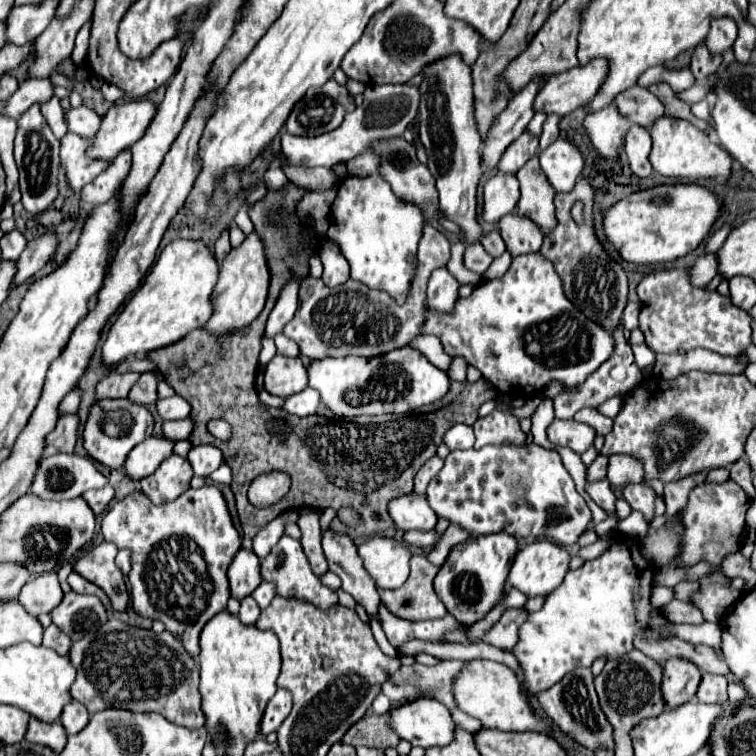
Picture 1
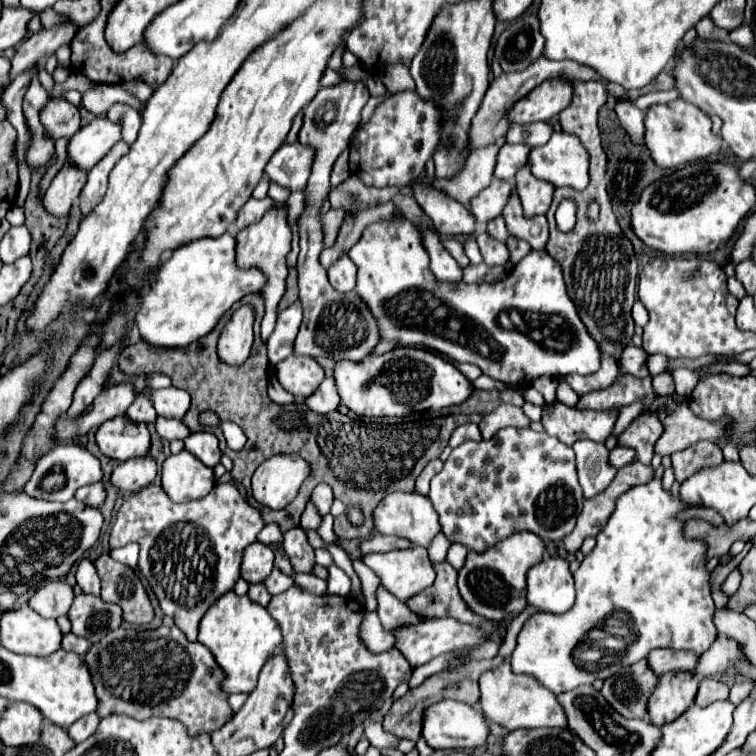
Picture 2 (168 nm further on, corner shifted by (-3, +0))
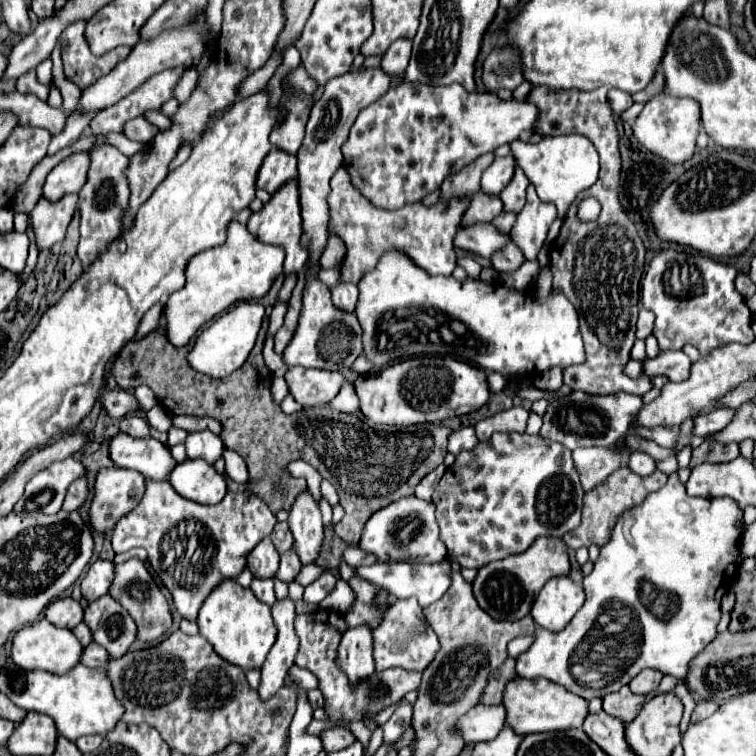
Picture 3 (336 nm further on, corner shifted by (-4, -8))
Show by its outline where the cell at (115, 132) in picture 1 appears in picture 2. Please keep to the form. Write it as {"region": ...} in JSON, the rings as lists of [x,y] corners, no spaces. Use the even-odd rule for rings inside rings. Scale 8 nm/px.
{"region":[[[96,117],[92,123],[82,127],[68,139],[66,159],[84,171],[90,171],[114,143],[122,139],[120,125],[108,121],[106,117]]]}

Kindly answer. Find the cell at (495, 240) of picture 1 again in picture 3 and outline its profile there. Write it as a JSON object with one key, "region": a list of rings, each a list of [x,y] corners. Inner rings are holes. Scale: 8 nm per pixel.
{"region":[[[505,211],[493,221],[493,225],[497,229],[501,229],[501,233],[509,233],[511,227],[513,227],[513,223],[515,223],[515,213],[505,213]]]}

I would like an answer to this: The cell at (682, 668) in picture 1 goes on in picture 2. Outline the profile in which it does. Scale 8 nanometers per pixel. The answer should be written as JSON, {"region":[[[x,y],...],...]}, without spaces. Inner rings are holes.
{"region":[[[666,673],[658,679],[654,693],[648,699],[648,717],[652,725],[662,727],[678,719],[692,703],[700,679],[690,673]]]}

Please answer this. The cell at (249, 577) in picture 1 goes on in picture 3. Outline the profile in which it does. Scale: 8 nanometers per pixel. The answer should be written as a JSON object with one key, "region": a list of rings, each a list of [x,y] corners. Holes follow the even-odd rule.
{"region":[[[265,537],[249,555],[247,555],[247,569],[253,573],[253,577],[269,579],[275,575],[279,567],[279,553],[275,551],[269,537]]]}

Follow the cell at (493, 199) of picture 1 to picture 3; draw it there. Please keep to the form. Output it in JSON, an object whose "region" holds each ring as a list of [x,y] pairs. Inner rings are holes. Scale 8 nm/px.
{"region":[[[479,191],[471,199],[471,205],[469,205],[469,209],[465,211],[465,215],[461,219],[461,225],[473,225],[473,223],[493,221],[501,213],[503,213],[501,197],[499,195],[487,195],[487,193]]]}

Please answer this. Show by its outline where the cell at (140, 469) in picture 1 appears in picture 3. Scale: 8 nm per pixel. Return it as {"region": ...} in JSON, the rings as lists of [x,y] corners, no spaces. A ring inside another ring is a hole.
{"region":[[[111,467],[101,469],[95,481],[95,495],[91,503],[91,527],[95,531],[109,531],[129,513],[145,493],[145,477],[137,471]]]}

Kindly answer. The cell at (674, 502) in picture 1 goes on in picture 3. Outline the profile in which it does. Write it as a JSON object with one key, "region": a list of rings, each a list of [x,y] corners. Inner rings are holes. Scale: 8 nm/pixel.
{"region":[[[701,443],[697,449],[693,449],[693,457],[689,463],[689,469],[701,465],[701,463],[729,463],[735,457],[739,457],[739,445],[737,443]]]}

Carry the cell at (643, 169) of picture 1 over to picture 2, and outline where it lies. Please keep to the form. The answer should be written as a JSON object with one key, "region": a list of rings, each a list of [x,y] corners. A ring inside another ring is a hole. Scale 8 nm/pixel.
{"region":[[[618,99],[614,111],[620,119],[620,125],[632,135],[632,139],[644,143],[644,111],[640,111],[630,99]]]}

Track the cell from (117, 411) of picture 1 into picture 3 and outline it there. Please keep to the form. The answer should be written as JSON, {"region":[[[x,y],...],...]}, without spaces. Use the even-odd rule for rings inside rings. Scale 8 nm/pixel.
{"region":[[[117,433],[109,443],[109,457],[117,467],[135,469],[147,479],[163,481],[175,467],[175,459],[169,449],[153,437],[133,439],[125,433]]]}

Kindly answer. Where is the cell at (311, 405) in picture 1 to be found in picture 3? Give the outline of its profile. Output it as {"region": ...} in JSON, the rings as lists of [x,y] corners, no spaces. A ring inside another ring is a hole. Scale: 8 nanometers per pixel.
{"region":[[[345,381],[345,385],[343,385],[341,391],[337,393],[337,397],[335,397],[333,401],[329,401],[329,407],[337,409],[337,411],[341,411],[341,413],[347,413],[347,415],[359,411],[359,399],[357,399],[357,395],[355,395],[353,383]]]}

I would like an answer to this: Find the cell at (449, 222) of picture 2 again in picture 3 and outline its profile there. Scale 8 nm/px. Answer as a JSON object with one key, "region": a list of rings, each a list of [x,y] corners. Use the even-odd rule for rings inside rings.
{"region":[[[481,223],[481,225],[465,225],[465,229],[459,227],[459,231],[455,233],[455,247],[465,249],[465,251],[473,251],[485,259],[489,259],[493,255],[493,251],[501,249],[509,237],[505,235],[497,235],[499,231],[491,225],[491,223]]]}

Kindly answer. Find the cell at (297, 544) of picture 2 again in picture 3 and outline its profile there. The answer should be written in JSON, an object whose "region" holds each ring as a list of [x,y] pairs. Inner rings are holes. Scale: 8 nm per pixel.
{"region":[[[309,491],[301,493],[289,513],[289,529],[295,541],[295,553],[301,565],[315,563],[323,545],[323,525],[319,505],[313,501]]]}

